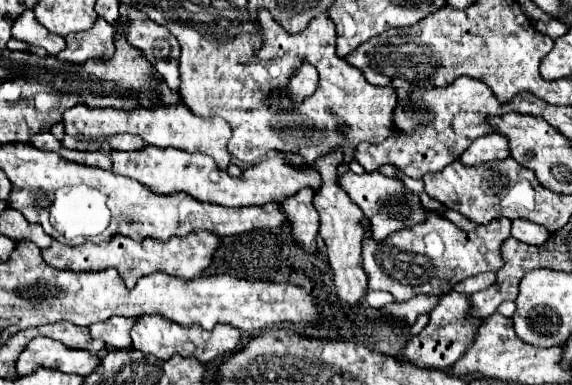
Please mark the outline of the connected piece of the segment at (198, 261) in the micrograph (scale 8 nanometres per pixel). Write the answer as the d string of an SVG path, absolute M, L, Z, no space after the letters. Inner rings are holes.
M208 231L190 233L186 237L170 237L168 241L160 241L160 239L134 241L126 235L112 235L108 243L100 243L100 245L84 243L80 247L68 247L68 245L52 241L50 247L42 249L42 257L50 267L56 267L56 269L104 271L108 267L114 267L124 279L126 287L132 289L140 277L156 273L156 271L182 277L182 279L194 279L200 275L200 271L204 271L210 265L216 247L218 247L218 237Z

